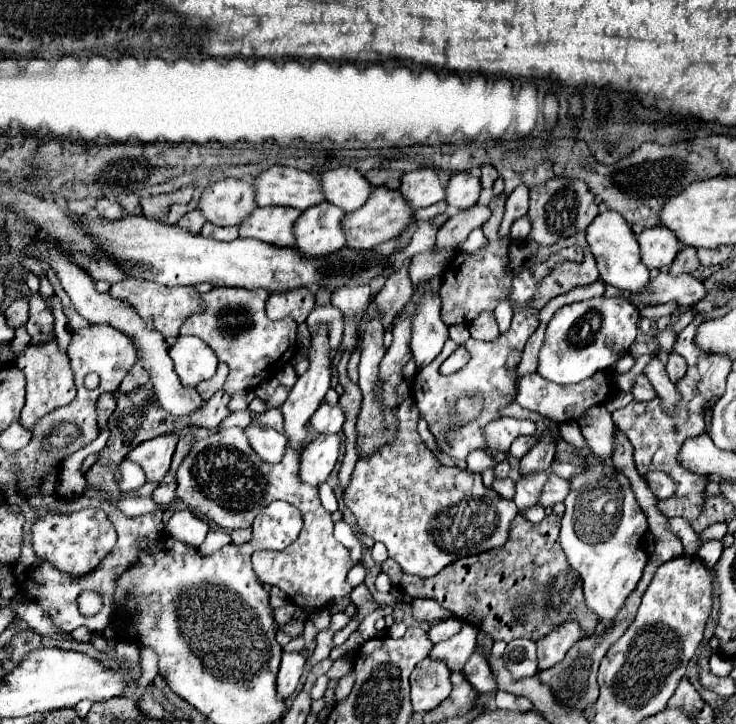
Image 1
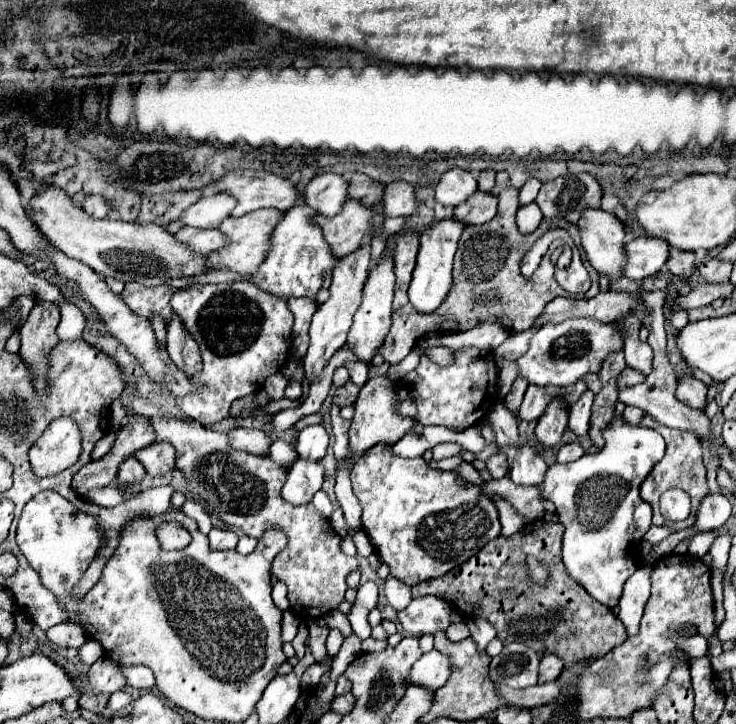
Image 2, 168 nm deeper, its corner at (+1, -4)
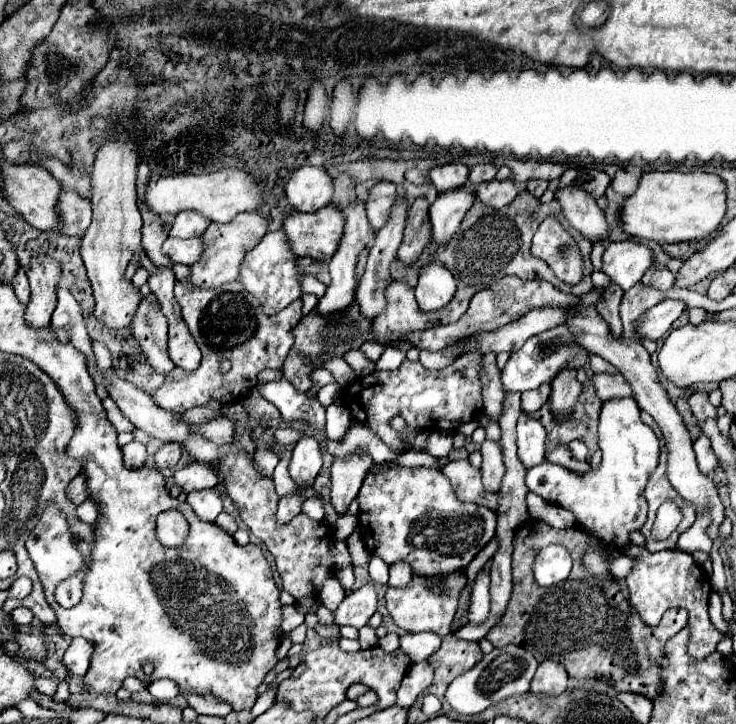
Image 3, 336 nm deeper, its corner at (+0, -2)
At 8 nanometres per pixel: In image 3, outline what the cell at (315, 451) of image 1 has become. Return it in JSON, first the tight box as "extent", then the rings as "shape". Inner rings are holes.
{"extent":[277,493,303,523],"shape":[[[299,493],[287,495],[279,501],[279,509],[277,509],[277,521],[279,523],[289,523],[295,515],[301,513],[301,505],[303,505],[303,497]]]}

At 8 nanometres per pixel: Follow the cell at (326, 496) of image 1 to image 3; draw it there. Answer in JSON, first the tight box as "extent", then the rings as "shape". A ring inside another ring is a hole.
{"extent":[303,499,325,521],"shape":[[[307,499],[303,505],[303,513],[311,517],[313,521],[323,521],[325,511],[323,511],[323,499]]]}

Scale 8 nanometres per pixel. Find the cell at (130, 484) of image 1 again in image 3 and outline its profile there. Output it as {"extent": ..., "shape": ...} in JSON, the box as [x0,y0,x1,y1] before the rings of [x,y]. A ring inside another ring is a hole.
{"extent":[123,441,147,469],"shape":[[[131,441],[123,447],[123,459],[125,459],[125,467],[129,469],[139,469],[143,467],[145,459],[147,459],[147,451],[145,445],[139,441]]]}

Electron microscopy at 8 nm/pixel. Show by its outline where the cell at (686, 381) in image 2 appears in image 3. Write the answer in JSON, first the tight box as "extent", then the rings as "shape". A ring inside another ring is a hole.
{"extent":[689,391,717,421],"shape":[[[697,391],[697,393],[691,395],[689,407],[691,407],[693,415],[697,417],[697,421],[707,421],[709,417],[715,417],[717,419],[717,409],[709,403],[707,393],[703,393],[703,391]]]}

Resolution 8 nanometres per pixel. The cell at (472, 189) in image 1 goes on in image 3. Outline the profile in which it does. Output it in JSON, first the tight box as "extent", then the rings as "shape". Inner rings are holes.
{"extent":[429,163,469,193],"shape":[[[451,163],[451,165],[435,167],[429,173],[429,177],[431,177],[431,181],[433,181],[433,185],[437,187],[439,193],[465,185],[467,175],[469,175],[469,167],[465,167],[463,163]]]}

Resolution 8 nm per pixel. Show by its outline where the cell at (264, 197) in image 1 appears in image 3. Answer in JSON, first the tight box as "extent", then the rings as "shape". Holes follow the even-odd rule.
{"extent":[143,167,261,223],"shape":[[[227,167],[209,175],[151,175],[147,181],[147,189],[143,193],[143,203],[155,215],[171,213],[177,215],[185,209],[197,211],[209,221],[229,223],[241,211],[255,211],[261,205],[261,187],[247,175],[235,167]]]}

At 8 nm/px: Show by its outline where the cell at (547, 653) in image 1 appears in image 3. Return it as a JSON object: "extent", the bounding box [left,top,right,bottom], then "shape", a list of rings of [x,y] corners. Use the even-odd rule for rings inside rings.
{"extent":[531,661,569,695],"shape":[[[543,661],[537,667],[537,673],[531,683],[531,693],[545,693],[545,695],[561,695],[569,687],[569,677],[565,667],[555,661]]]}

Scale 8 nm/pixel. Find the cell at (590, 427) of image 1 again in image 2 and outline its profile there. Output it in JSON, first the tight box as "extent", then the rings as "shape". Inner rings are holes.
{"extent":[568,390,594,439],"shape":[[[590,390],[586,391],[580,401],[576,405],[570,407],[570,423],[568,429],[578,435],[588,439],[588,429],[590,429],[590,411],[594,401],[594,393]]]}

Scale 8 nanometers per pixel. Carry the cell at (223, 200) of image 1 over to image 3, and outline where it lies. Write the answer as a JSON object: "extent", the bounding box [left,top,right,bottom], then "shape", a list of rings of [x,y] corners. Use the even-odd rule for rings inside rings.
{"extent":[169,211,209,239],"shape":[[[181,211],[181,213],[177,213],[177,217],[171,223],[169,237],[179,237],[179,239],[199,237],[207,229],[207,225],[209,225],[209,219],[205,221],[205,217],[201,217],[199,213]]]}

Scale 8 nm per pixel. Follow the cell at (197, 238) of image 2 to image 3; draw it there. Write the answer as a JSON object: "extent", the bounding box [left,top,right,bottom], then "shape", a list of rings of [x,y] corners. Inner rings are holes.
{"extent":[161,237,203,265],"shape":[[[167,237],[167,241],[163,243],[161,251],[173,263],[193,265],[199,259],[199,255],[201,255],[203,245],[201,245],[201,237],[193,237],[193,239],[173,239],[173,237]]]}

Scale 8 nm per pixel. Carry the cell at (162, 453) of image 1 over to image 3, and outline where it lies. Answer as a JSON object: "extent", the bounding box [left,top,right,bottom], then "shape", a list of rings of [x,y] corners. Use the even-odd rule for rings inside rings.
{"extent":[155,443,181,469],"shape":[[[167,443],[163,445],[157,453],[155,453],[155,463],[157,463],[157,469],[165,469],[165,467],[175,467],[177,461],[181,457],[181,445],[177,443]]]}

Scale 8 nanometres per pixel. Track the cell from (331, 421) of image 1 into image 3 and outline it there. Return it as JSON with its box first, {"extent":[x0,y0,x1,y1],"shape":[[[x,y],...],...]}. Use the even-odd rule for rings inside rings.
{"extent":[289,437,321,487],"shape":[[[301,437],[289,461],[289,475],[297,487],[311,487],[321,469],[321,449],[313,437]]]}

